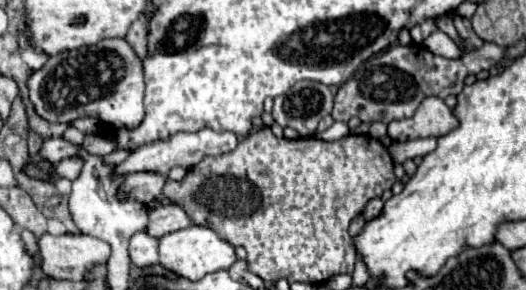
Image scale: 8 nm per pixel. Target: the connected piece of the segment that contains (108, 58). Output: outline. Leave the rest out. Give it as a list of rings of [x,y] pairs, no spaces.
[[[120,38],[102,40],[90,48],[50,56],[48,62],[30,76],[28,88],[36,112],[50,122],[70,124],[76,118],[92,116],[116,130],[132,130],[144,118],[142,62],[136,58],[128,42]]]

